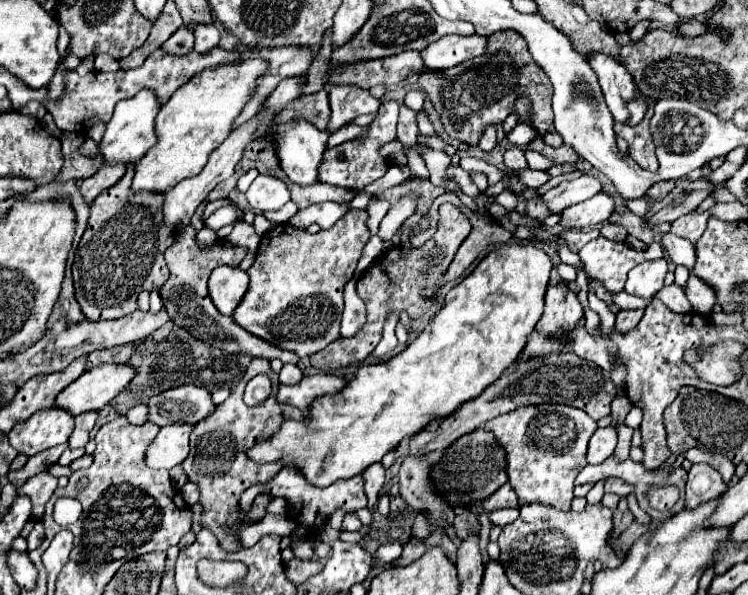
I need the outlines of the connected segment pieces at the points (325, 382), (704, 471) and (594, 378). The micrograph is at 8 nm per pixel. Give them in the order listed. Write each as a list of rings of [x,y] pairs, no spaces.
[[[319,372],[315,376],[303,376],[303,380],[299,380],[293,386],[279,384],[275,400],[281,404],[291,404],[291,406],[297,406],[299,410],[305,410],[305,406],[309,406],[313,398],[319,398],[323,394],[335,394],[337,390],[343,388],[345,382],[347,380],[343,376],[325,374],[325,372]]]
[[[693,464],[689,470],[689,480],[685,488],[685,508],[693,510],[699,504],[719,498],[721,492],[727,490],[723,478],[705,464]]]
[[[573,352],[565,354],[547,354],[543,358],[531,358],[527,362],[517,362],[515,370],[507,370],[485,394],[473,398],[473,402],[467,402],[457,410],[457,414],[451,414],[441,422],[437,430],[423,430],[421,434],[415,434],[409,442],[411,446],[411,456],[421,456],[421,454],[431,454],[435,450],[445,450],[449,442],[455,442],[461,434],[473,432],[481,424],[511,412],[519,406],[529,406],[529,404],[567,404],[585,410],[593,420],[601,420],[611,412],[611,402],[617,398],[617,386],[613,384],[609,372],[601,370],[599,366],[593,366],[591,362],[585,362],[577,358]]]

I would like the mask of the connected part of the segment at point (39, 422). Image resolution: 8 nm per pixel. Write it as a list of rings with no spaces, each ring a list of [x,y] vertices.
[[[39,410],[27,422],[17,424],[7,436],[9,444],[25,456],[35,456],[47,448],[65,444],[73,432],[73,416],[65,410]]]

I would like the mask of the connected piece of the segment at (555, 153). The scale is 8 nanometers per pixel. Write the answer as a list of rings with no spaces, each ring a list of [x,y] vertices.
[[[541,136],[535,138],[527,148],[529,148],[529,150],[535,150],[535,152],[539,152],[539,154],[543,154],[543,156],[547,156],[549,160],[553,160],[553,162],[557,162],[557,164],[575,164],[575,162],[579,160],[579,156],[577,156],[577,152],[575,152],[573,148],[569,148],[569,146],[565,146],[565,144],[563,144],[561,148],[551,148],[551,146],[543,144]]]

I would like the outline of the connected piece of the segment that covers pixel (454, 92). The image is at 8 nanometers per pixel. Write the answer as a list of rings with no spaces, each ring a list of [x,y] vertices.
[[[499,30],[487,36],[485,54],[461,62],[449,70],[425,72],[419,76],[423,92],[433,102],[435,110],[441,116],[441,124],[453,140],[477,146],[487,126],[501,124],[509,114],[515,112],[515,102],[521,94],[527,94],[531,100],[531,118],[527,124],[533,124],[541,134],[555,132],[551,96],[553,84],[547,74],[533,62],[525,38],[515,30]]]

